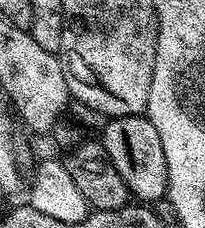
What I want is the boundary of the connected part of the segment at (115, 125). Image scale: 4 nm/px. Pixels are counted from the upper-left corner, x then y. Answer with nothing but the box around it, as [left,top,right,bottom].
[102,115,168,202]

